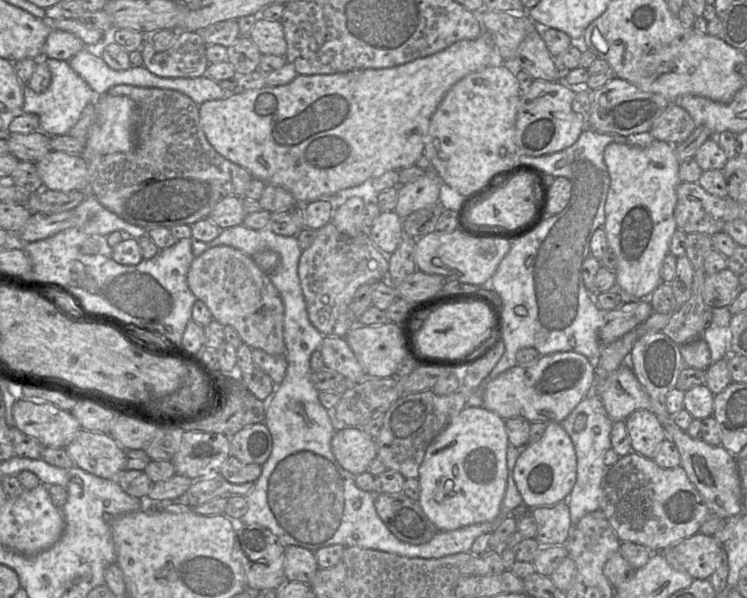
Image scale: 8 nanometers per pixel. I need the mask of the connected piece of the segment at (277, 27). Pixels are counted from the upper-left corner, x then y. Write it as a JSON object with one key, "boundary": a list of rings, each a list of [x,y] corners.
{"boundary":[[[257,18],[249,38],[262,54],[284,56],[287,52],[284,28],[280,20]]]}

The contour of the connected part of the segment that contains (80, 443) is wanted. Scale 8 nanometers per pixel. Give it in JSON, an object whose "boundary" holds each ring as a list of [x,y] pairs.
{"boundary":[[[81,429],[65,450],[76,467],[101,478],[117,479],[126,469],[126,451],[110,434]]]}

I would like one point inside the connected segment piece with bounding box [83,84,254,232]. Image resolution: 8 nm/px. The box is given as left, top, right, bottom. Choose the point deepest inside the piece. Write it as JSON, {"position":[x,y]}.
{"position":[173,176]}

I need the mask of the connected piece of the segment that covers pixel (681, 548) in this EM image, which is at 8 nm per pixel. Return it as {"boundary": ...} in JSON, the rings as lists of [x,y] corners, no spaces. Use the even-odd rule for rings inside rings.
{"boundary":[[[697,533],[661,551],[667,562],[677,571],[694,579],[710,579],[720,564],[723,544],[713,535]]]}

